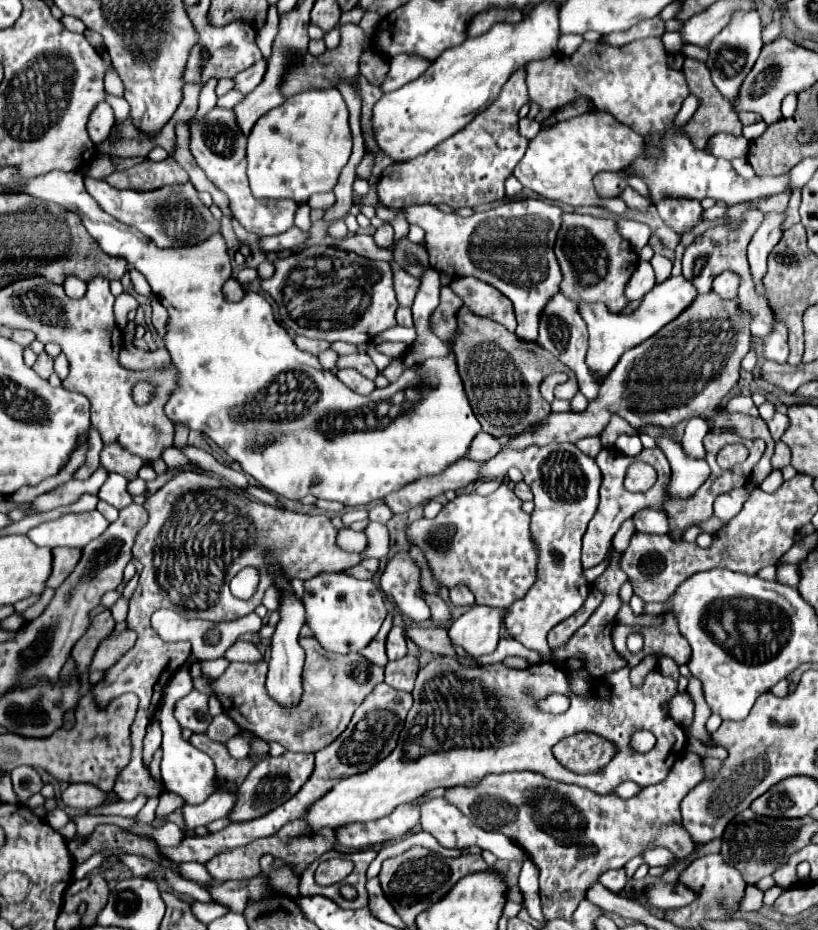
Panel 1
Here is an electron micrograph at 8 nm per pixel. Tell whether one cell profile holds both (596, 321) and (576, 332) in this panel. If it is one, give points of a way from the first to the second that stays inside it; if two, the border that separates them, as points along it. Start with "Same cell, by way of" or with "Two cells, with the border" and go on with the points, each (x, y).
Two cells, with the border (577, 307), (588, 329), (588, 351), (585, 363), (595, 381), (599, 382)

